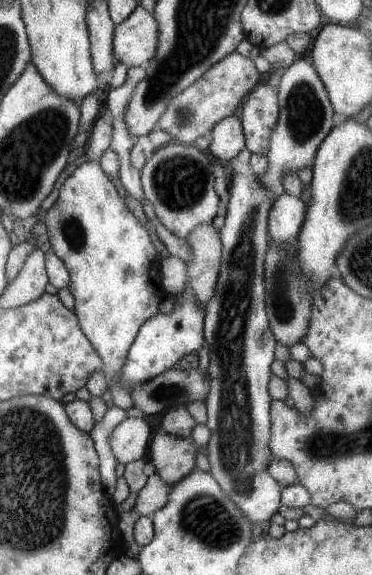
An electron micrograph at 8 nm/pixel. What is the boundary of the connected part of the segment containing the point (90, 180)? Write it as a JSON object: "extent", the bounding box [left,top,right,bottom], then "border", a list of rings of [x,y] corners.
{"extent":[43,161,165,497],"border":[[[77,161],[58,193],[53,205],[43,213],[43,223],[52,253],[68,271],[66,289],[75,301],[73,313],[101,359],[101,372],[113,403],[99,421],[94,421],[88,434],[98,458],[101,487],[110,497],[116,486],[114,469],[118,462],[109,447],[109,433],[127,417],[125,410],[131,407],[129,393],[117,383],[117,373],[125,363],[137,331],[149,317],[158,313],[157,305],[165,297],[158,279],[161,258],[151,244],[145,225],[129,211],[97,161]]]}

